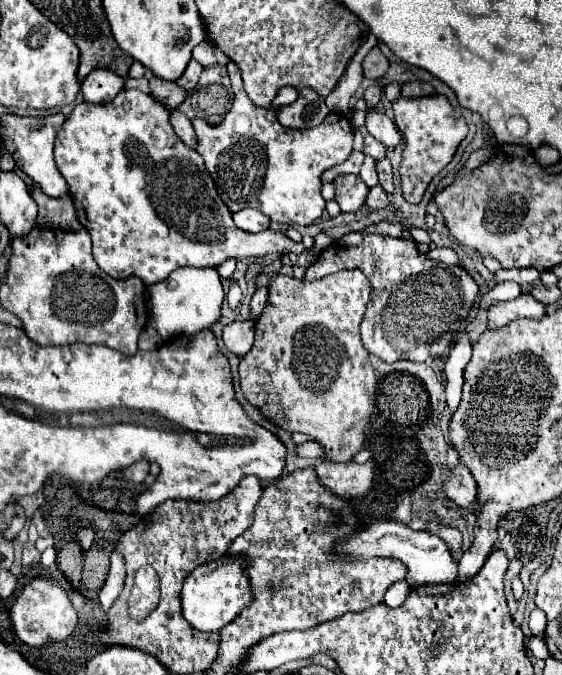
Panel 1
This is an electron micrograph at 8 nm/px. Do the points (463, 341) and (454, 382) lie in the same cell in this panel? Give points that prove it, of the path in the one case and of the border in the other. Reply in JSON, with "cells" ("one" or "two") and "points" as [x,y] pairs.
{"cells":"one","points":[[456,362]]}

